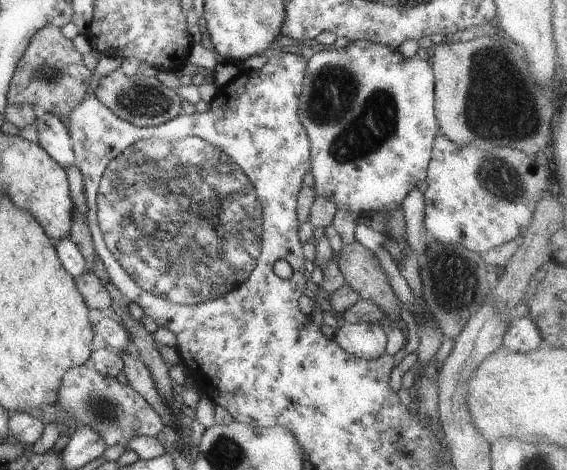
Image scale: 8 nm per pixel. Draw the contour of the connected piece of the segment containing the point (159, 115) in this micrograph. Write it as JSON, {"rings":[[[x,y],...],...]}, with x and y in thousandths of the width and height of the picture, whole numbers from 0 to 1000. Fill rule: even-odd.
{"rings":[[[206,147],[175,174],[166,200],[198,243],[238,270],[270,270],[319,243],[323,211],[307,191],[293,187],[273,164],[256,164],[245,155],[224,164]]]}

